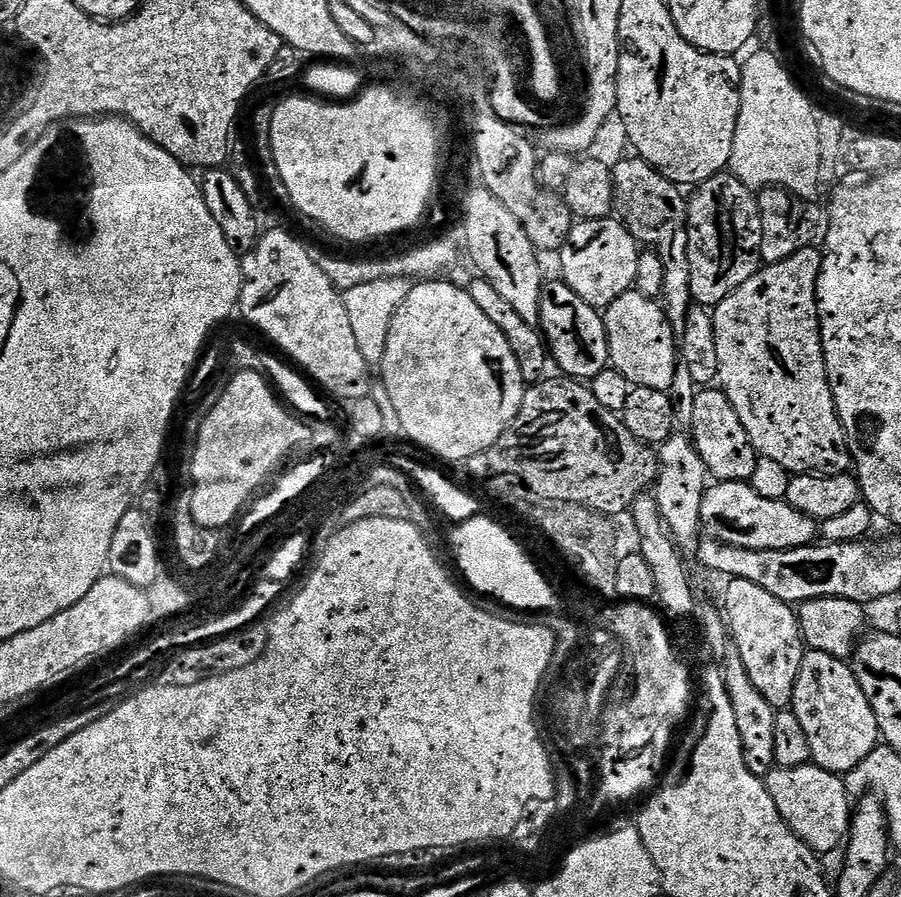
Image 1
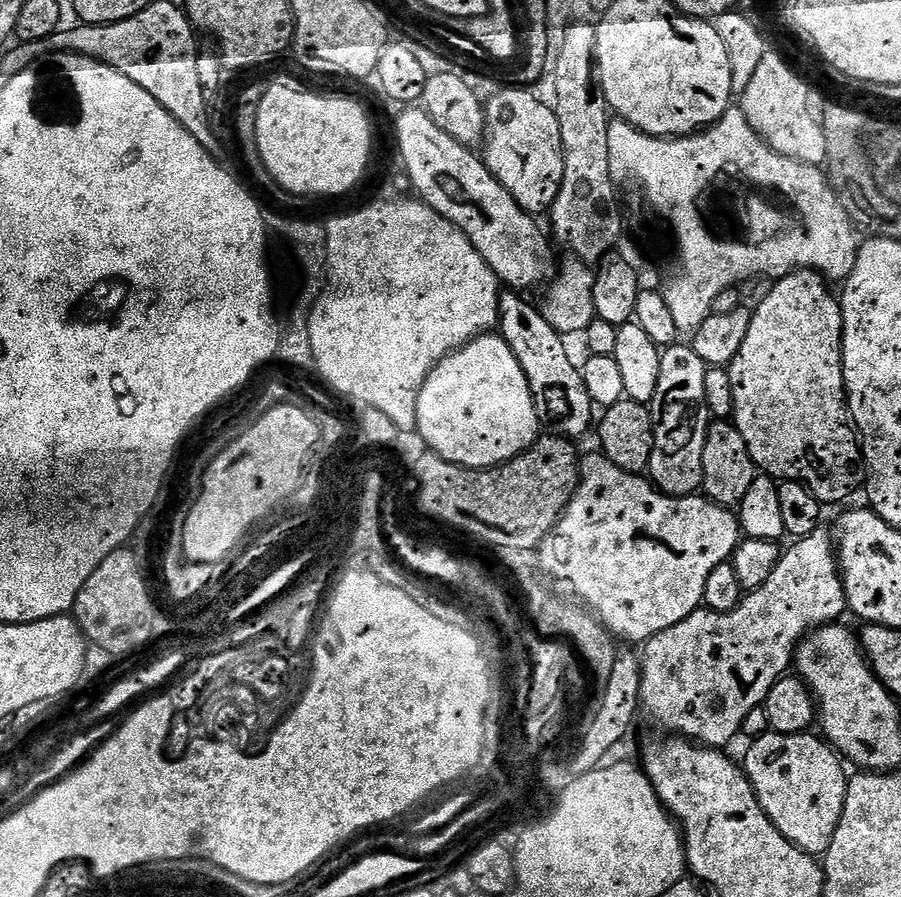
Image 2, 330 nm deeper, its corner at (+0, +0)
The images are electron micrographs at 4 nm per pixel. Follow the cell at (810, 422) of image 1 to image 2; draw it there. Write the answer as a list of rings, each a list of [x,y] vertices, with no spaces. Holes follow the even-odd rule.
[[[797,270],[779,277],[776,284],[764,296],[764,301],[752,312],[750,330],[746,334],[746,342],[742,342],[742,350],[733,358],[728,373],[734,394],[734,423],[736,429],[746,438],[746,446],[750,450],[752,460],[761,473],[767,474],[777,481],[796,480],[804,484],[816,496],[821,505],[836,504],[844,500],[856,487],[866,480],[866,461],[859,432],[848,410],[848,391],[844,388],[844,323],[840,301],[828,289],[829,281],[815,270]]]

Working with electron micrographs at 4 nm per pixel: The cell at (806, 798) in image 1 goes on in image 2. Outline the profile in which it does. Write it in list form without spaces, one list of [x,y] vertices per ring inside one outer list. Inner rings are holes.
[[[765,731],[749,743],[742,767],[777,830],[803,852],[820,858],[844,813],[850,776],[844,773],[841,757],[819,735],[808,735],[812,734]]]

